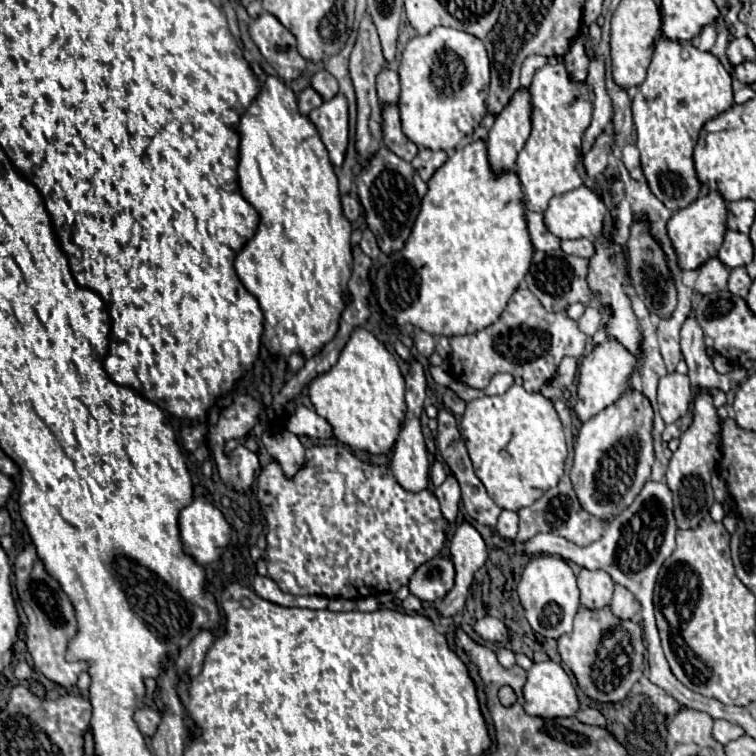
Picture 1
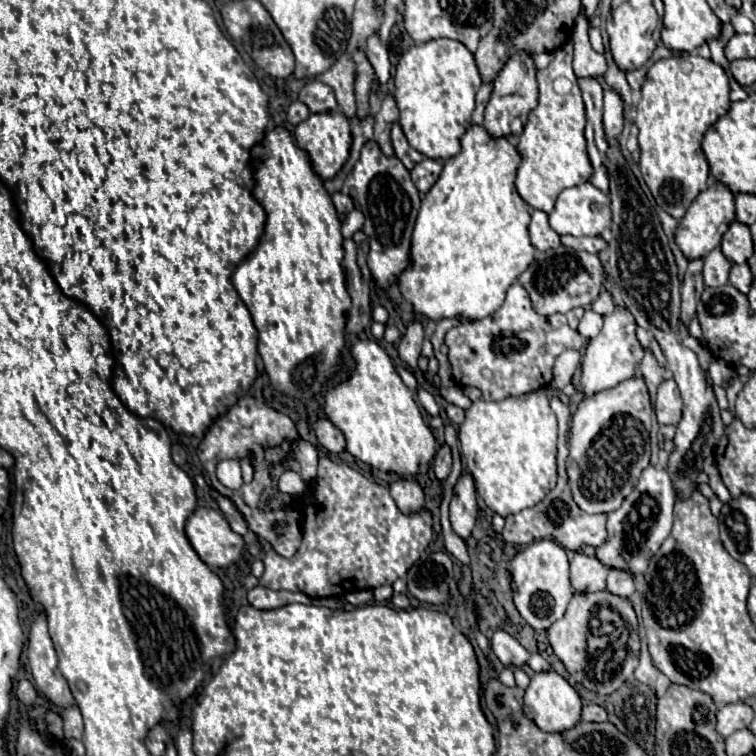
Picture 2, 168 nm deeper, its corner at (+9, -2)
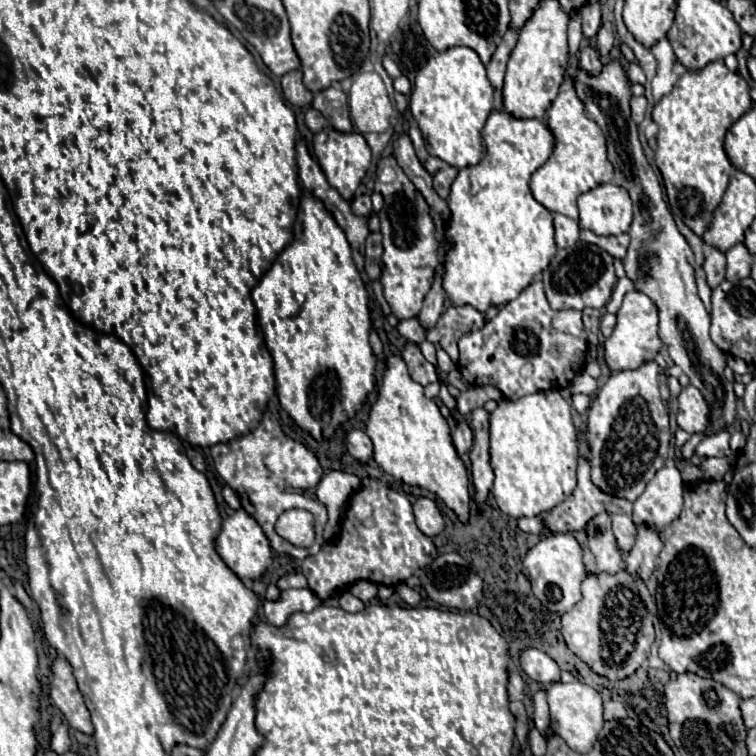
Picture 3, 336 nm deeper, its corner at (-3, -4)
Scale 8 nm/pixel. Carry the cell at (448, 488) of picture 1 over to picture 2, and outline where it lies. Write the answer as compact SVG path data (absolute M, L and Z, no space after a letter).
M444 444L438 452L436 452L436 458L434 458L434 474L438 478L438 482L444 482L452 470L452 454L450 454L450 448Z

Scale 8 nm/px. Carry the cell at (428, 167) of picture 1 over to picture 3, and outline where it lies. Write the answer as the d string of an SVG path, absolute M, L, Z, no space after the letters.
M446 166L438 174L434 174L434 190L440 194L440 198L444 198L444 200L448 198L450 186L452 186L456 174L458 174L458 170L454 166Z

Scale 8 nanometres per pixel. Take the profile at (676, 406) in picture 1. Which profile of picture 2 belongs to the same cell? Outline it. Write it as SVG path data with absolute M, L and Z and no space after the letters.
M664 380L658 386L654 402L658 424L678 424L682 418L682 400L674 380Z

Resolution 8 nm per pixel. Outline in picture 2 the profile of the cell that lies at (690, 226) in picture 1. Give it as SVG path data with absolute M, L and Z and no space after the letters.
M712 182L704 192L700 192L696 196L696 200L688 208L686 216L676 226L674 240L676 240L678 248L682 250L682 254L688 260L696 260L696 258L704 258L708 252L718 248L720 240L730 224L730 216L734 216L734 194L728 192L728 188L724 188L724 184Z

